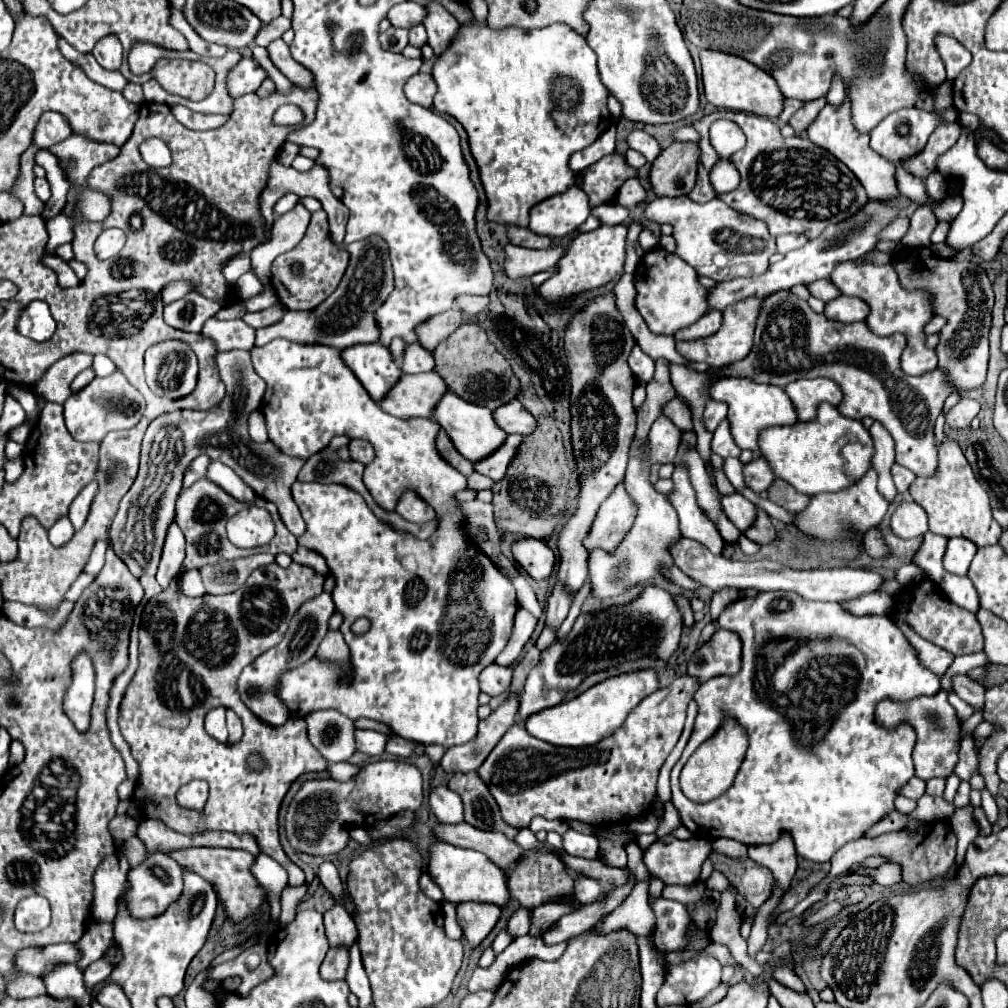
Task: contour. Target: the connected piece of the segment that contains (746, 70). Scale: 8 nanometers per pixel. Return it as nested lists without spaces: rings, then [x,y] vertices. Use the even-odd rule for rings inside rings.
[[[701,50],[701,66],[703,66],[705,96],[713,106],[727,108],[727,110],[745,110],[767,118],[777,118],[783,112],[785,96],[779,90],[775,78],[765,70],[757,68],[755,64],[747,62],[745,58],[725,54],[725,52]]]

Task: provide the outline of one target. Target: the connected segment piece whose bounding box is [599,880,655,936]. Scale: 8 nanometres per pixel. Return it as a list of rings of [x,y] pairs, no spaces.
[[[639,880],[631,894],[623,900],[621,906],[617,906],[613,912],[609,912],[601,922],[599,930],[603,934],[607,932],[617,932],[617,930],[629,930],[639,936],[647,936],[655,928],[655,916],[651,912],[647,892],[649,886],[647,880]]]

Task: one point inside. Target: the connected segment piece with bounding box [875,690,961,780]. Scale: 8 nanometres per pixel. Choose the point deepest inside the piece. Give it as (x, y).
(936, 753)

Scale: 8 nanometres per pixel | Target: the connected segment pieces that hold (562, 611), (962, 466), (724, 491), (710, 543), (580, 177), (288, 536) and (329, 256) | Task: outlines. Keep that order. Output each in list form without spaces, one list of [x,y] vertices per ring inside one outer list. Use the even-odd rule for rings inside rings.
[[[559,582],[553,586],[553,592],[547,600],[547,612],[545,612],[545,624],[551,628],[559,628],[561,622],[567,618],[567,612],[571,608],[571,600],[567,600],[567,596],[563,596],[563,592],[559,592]]]
[[[945,438],[945,442],[939,446],[939,466],[933,478],[917,478],[911,488],[911,496],[915,502],[923,506],[923,510],[929,514],[929,526],[935,534],[953,538],[963,536],[971,542],[981,546],[997,544],[1003,528],[997,524],[997,520],[991,516],[989,496],[975,478],[971,466],[967,464],[967,458],[963,456],[959,444]]]
[[[710,465],[710,466],[711,466],[712,470],[713,470],[713,474],[714,474],[714,477],[715,477],[717,488],[719,489],[719,493],[722,496],[731,495],[731,494],[735,493],[736,492],[735,488],[729,482],[729,480],[725,476],[724,472],[716,471],[712,467],[712,465]]]
[[[685,464],[675,466],[673,482],[675,482],[675,492],[669,494],[669,500],[679,514],[679,526],[681,526],[683,536],[701,542],[713,554],[719,554],[723,550],[723,538],[719,536],[719,532],[711,524],[711,520],[707,520],[705,512],[697,506],[695,490],[689,482],[689,474],[687,474]]]
[[[613,152],[603,156],[597,164],[577,172],[575,184],[587,192],[589,206],[601,206],[615,202],[619,188],[629,178],[637,178],[637,170],[627,166],[621,154]]]
[[[255,498],[253,504],[255,504],[255,506],[261,506],[261,508],[267,508],[267,510],[271,512],[273,522],[275,522],[275,528],[277,528],[277,534],[273,536],[273,540],[271,540],[263,550],[269,552],[269,554],[273,554],[273,556],[277,556],[277,554],[281,554],[281,552],[293,554],[293,552],[299,548],[299,544],[297,544],[297,538],[295,538],[295,536],[287,530],[287,526],[283,524],[283,520],[281,520],[281,516],[279,516],[279,512],[277,512],[277,506],[275,506],[273,502],[269,502],[269,500],[263,500],[263,498]]]
[[[323,210],[313,212],[311,224],[303,236],[303,240],[283,256],[277,256],[272,263],[272,286],[279,292],[279,300],[289,310],[311,310],[319,302],[323,302],[335,288],[339,286],[339,280],[343,278],[343,272],[347,268],[347,252],[339,250],[335,244],[331,244],[329,228],[327,228],[327,214]],[[299,264],[301,272],[293,274],[291,266]]]

